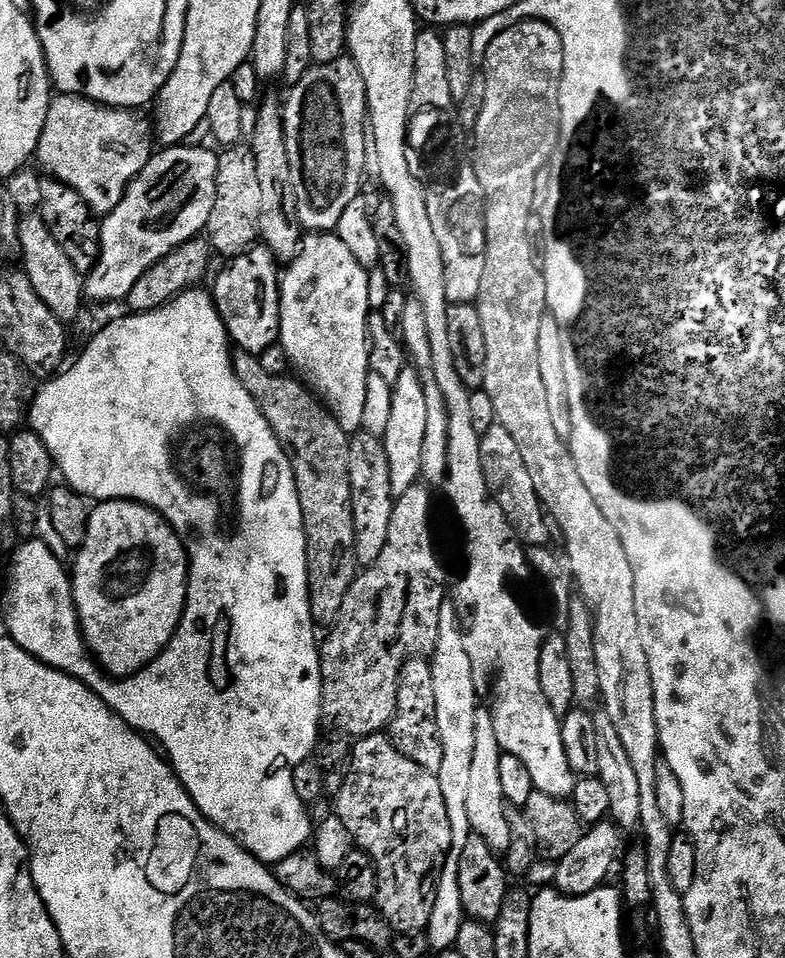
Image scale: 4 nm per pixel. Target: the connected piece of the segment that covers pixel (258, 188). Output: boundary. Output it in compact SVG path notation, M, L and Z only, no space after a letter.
M251 147L225 148L219 153L216 201L212 216L208 219L207 239L213 249L224 258L240 256L257 247L262 222L262 182L258 178L258 162Z

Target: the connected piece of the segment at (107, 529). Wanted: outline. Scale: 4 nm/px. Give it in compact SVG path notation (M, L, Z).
M106 500L97 503L88 514L88 529L84 545L75 553L76 565L71 565L72 597L76 603L76 613L80 619L80 632L84 636L84 642L88 645L88 651L92 653L97 664L109 677L123 678L132 676L149 664L159 652L172 640L180 619L184 613L184 603L188 597L188 551L184 549L184 541L180 535L168 525L168 521L153 508L147 508L145 504L138 504L134 500Z

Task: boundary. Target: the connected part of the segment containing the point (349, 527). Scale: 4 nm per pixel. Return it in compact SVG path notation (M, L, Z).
M240 352L235 357L234 363L236 366L236 375L240 377L241 382L246 386L246 390L254 398L254 402L258 402L258 406L262 410L266 422L270 422L274 434L280 439L281 444L284 445L285 449L291 455L294 478L298 486L298 502L302 502L302 522L304 523L304 533L306 534L306 542L308 543L308 597L310 598L310 614L312 615L313 624L317 626L323 626L323 624L325 626L331 626L336 623L338 614L342 610L342 602L346 602L346 594L350 590L352 583L356 581L358 575L356 547L354 546L354 514L352 513L352 495L350 494L349 433L342 430L342 426L333 418L331 412L320 403L319 399L299 379L293 378L288 374L285 376L275 376L274 374L266 373L260 365L259 359L251 356L248 352Z

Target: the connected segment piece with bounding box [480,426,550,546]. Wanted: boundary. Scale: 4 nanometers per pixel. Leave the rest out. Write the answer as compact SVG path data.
M497 426L483 433L480 438L480 453L482 454L482 470L488 483L489 497L500 504L505 512L505 518L512 523L516 535L528 546L547 545L550 520L534 490L534 478L530 478L530 470L526 470L522 450L518 450L518 442L514 442L510 430Z

